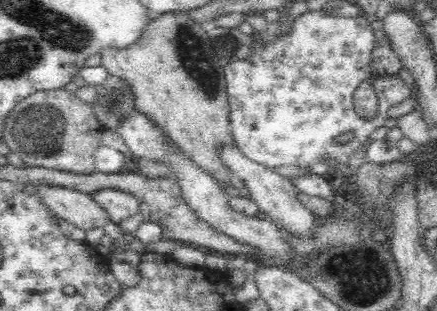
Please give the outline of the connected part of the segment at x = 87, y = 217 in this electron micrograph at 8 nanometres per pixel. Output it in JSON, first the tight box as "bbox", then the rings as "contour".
{"bbox":[28,186,115,231],"contour":[[[29,186],[28,189],[40,189],[42,198],[61,220],[68,221],[83,231],[91,231],[105,227],[107,223],[115,223],[109,212],[95,201],[92,195],[49,186]]]}

